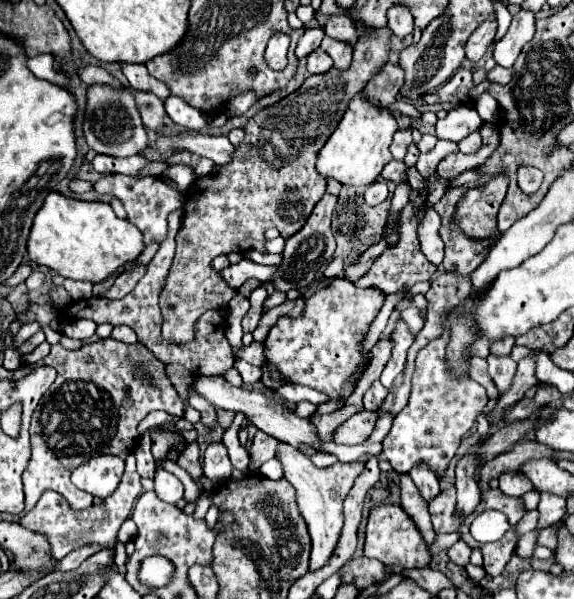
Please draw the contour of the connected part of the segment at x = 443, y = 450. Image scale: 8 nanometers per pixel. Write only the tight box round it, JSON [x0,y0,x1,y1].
[383,310,487,480]

